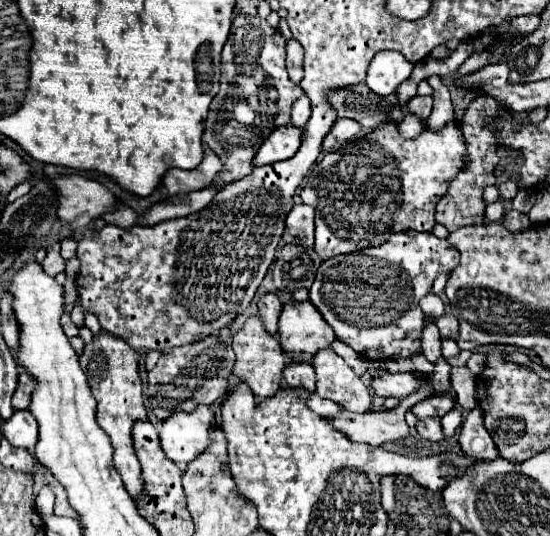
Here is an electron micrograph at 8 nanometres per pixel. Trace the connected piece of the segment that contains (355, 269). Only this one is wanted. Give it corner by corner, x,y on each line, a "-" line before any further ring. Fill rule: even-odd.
398,232
392,236
386,244
378,248
364,248
352,254
334,256
320,264
316,272
316,280
310,288
310,302
316,306
316,310
322,314
322,318
332,326
336,332
336,338
348,344
352,350
356,350
360,356
368,360
388,360
388,358
410,358
412,354
422,352
422,330
426,320
434,322
434,318
428,318
422,308
418,306
420,298
430,294
432,282
442,272
452,272
460,262
460,252
448,242
436,238
432,232
-
318,276
322,276
320,292
316,292

